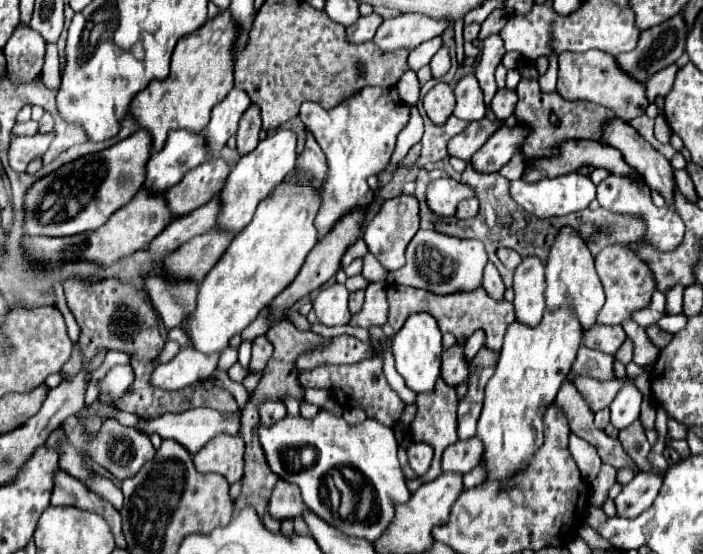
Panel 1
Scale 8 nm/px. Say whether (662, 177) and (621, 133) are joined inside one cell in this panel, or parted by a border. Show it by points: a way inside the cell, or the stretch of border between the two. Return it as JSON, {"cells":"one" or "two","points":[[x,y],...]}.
{"cells":"one","points":[[660,165]]}

